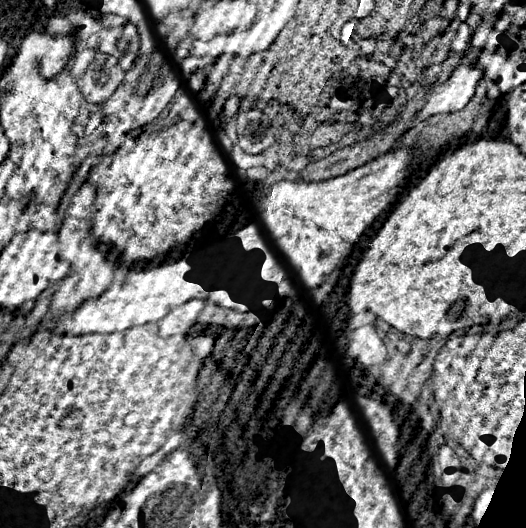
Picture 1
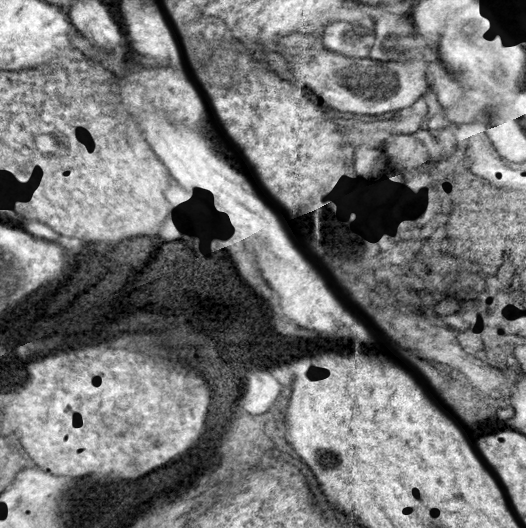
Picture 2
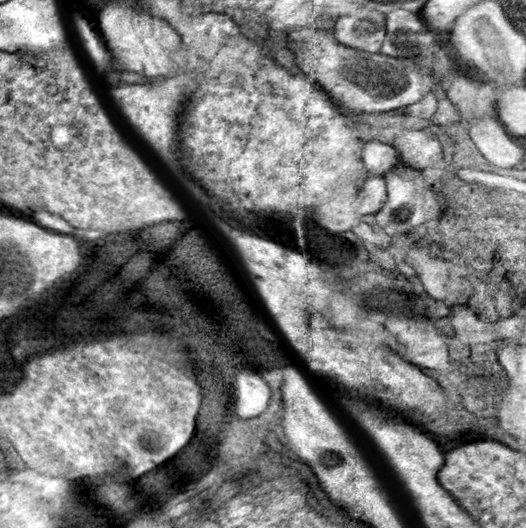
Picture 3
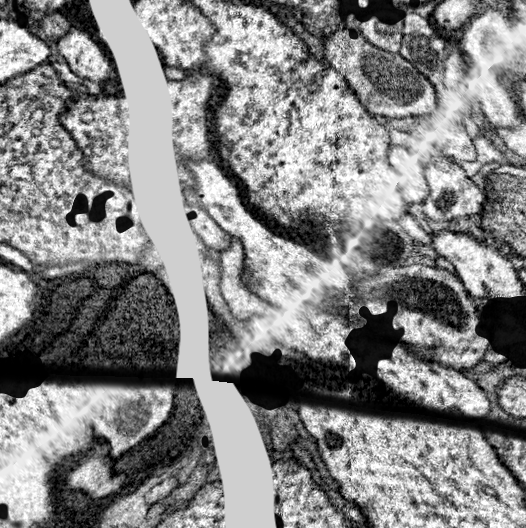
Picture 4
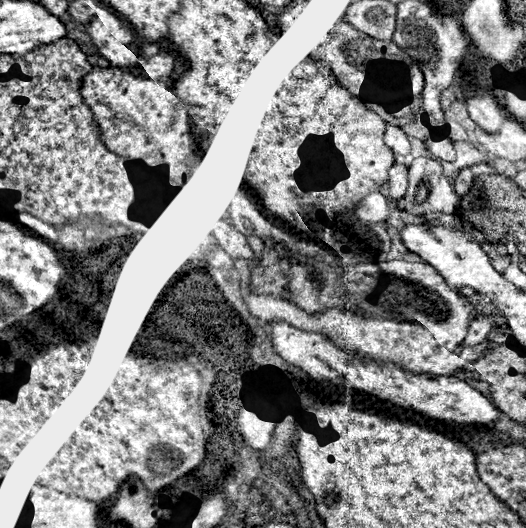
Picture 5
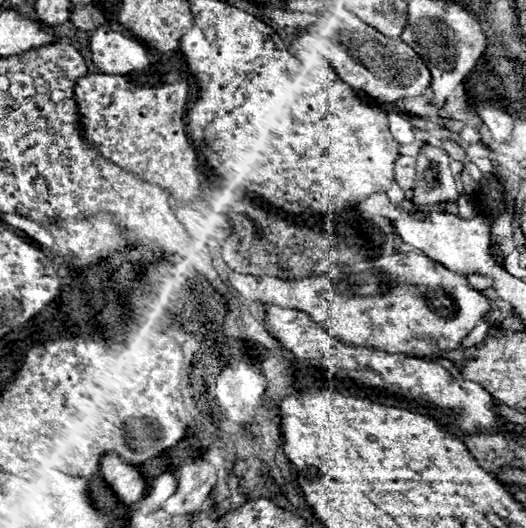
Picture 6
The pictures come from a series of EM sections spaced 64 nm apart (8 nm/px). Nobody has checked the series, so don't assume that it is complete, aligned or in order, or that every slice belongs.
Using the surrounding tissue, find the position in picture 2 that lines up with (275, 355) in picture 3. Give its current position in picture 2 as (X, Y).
(287, 349)

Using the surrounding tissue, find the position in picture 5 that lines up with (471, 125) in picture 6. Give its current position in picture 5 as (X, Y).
(464, 128)

